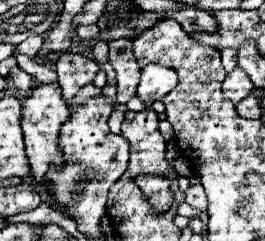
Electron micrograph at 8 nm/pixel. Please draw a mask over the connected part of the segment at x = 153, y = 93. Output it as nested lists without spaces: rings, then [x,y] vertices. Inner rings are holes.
[[[148,64],[140,76],[138,98],[146,104],[146,108],[150,108],[152,102],[160,100],[166,92],[170,92],[176,86],[176,82],[176,72],[172,68]]]

